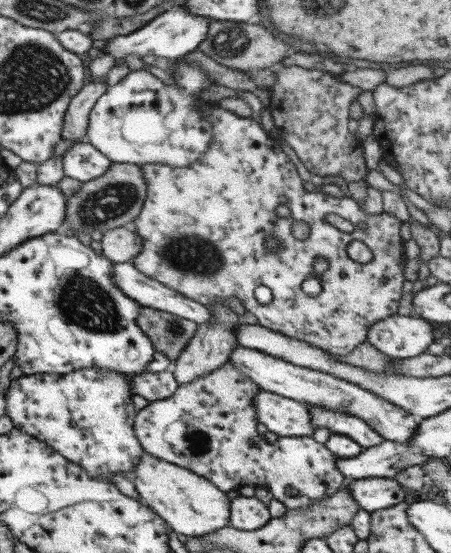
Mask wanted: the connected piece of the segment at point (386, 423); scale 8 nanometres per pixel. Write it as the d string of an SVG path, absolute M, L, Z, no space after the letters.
M239 346L230 354L230 362L245 376L257 383L263 390L298 400L306 404L319 405L328 409L347 411L362 418L373 430L376 430L384 439L408 444L418 429L419 419L407 411L395 406L392 402L363 390L360 386L347 382L336 376L331 376L320 370L311 370L302 366L295 366L291 362L275 358L260 350L248 349Z

